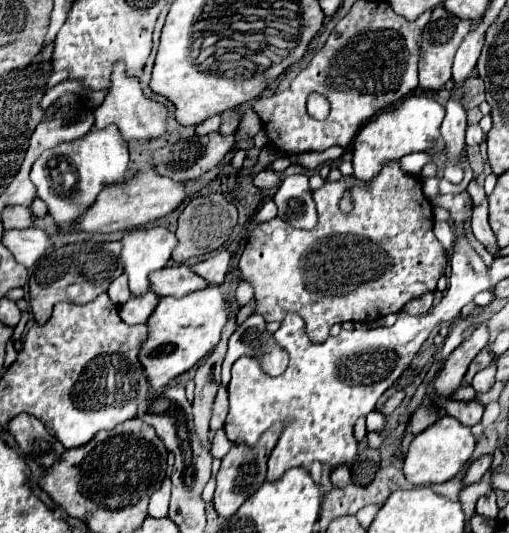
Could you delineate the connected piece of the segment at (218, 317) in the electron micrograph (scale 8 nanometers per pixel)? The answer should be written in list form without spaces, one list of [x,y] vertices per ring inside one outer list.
[[[208,286],[206,290],[198,290],[182,298],[172,298],[172,296],[160,298],[146,326],[148,326],[148,338],[142,344],[140,362],[146,380],[150,382],[150,388],[162,392],[172,378],[180,376],[196,362],[206,358],[218,344],[222,328],[226,326],[224,296],[218,286]]]

